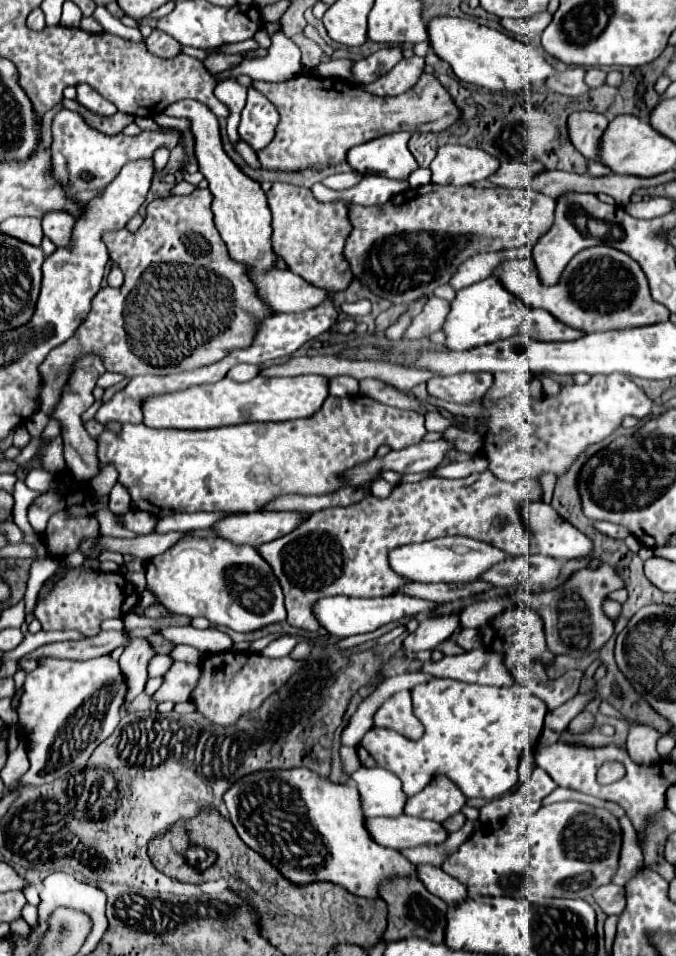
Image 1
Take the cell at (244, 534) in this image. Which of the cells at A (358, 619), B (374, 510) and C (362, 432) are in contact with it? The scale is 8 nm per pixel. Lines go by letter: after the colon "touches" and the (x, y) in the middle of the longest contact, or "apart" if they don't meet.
A: apart
B: touches (283, 535)
C: touches (254, 511)

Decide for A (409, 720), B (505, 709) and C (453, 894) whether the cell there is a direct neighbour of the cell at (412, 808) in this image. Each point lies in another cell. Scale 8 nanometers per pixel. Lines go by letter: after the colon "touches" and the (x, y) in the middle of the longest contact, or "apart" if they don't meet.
A: apart
B: touches (448, 779)
C: apart

